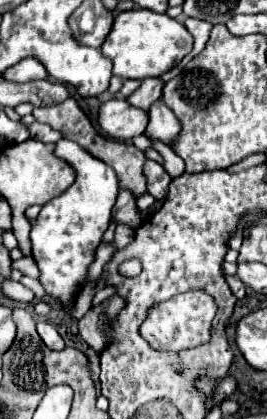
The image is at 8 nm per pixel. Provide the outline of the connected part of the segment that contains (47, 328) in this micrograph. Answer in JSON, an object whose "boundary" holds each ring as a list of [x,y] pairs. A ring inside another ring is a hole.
{"boundary":[[[37,322],[37,332],[39,336],[43,338],[43,342],[49,346],[49,348],[65,348],[65,342],[61,338],[61,334],[47,322]]]}

